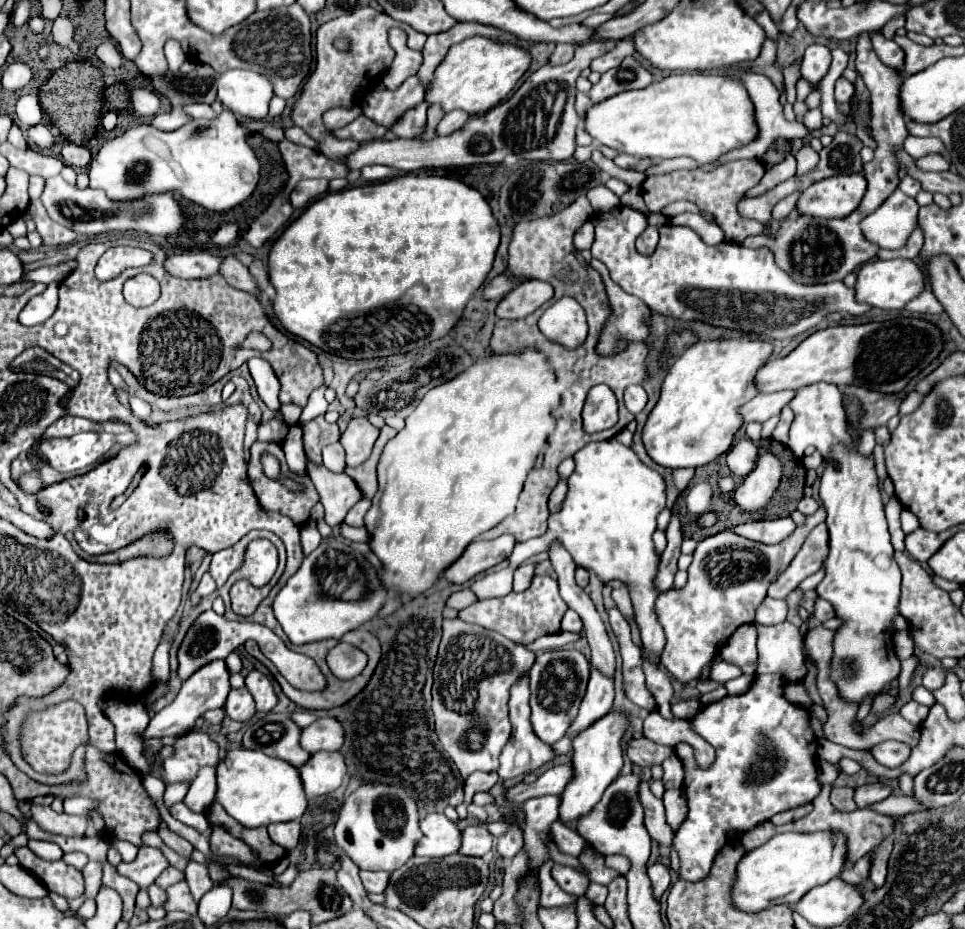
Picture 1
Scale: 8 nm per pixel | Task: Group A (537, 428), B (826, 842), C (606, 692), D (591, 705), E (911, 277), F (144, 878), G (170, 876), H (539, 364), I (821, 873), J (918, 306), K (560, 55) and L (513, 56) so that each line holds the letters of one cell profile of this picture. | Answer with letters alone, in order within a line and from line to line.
A H
B I
C D
E
F
G
J
K
L

